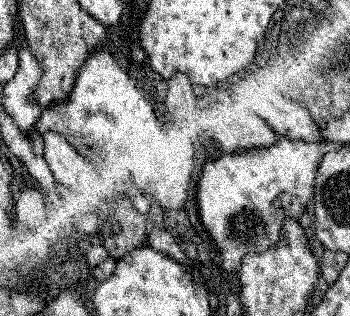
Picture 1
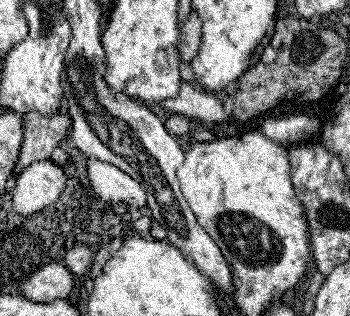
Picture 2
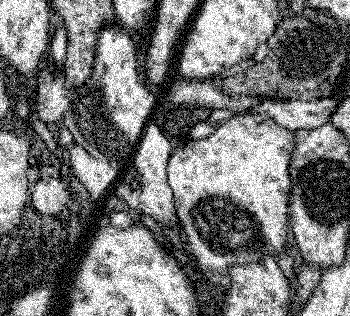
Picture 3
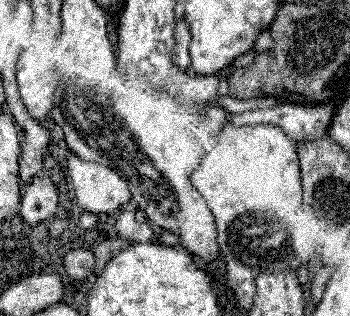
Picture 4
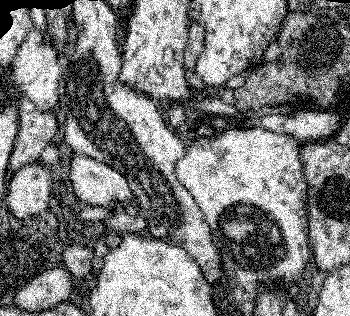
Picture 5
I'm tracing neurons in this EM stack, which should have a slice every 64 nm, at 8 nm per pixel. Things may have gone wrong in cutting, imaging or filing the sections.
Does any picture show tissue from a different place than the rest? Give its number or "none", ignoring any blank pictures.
none

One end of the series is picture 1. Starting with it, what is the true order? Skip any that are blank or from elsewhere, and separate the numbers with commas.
1, 3, 4, 5, 2

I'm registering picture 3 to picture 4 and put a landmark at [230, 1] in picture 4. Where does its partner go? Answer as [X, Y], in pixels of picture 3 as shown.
[232, 15]

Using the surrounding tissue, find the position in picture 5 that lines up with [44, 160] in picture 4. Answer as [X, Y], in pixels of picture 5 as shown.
[39, 151]

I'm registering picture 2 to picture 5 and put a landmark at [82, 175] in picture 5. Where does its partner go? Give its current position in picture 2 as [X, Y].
[92, 176]

